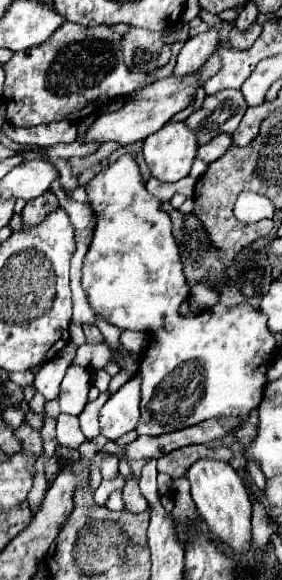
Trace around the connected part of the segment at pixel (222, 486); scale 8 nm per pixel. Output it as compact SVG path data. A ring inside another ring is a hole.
M198 460L186 474L192 484L192 498L198 508L200 518L206 522L210 532L214 532L232 552L244 554L250 548L250 516L252 504L242 478L236 470L220 460Z

